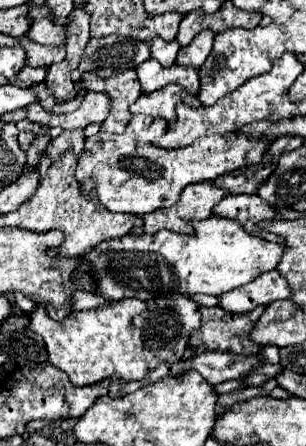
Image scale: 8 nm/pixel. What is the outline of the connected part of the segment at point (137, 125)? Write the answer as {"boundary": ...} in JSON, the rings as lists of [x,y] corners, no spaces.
{"boundary":[[[137,114],[129,120],[123,134],[99,132],[85,140],[75,174],[83,194],[95,192],[99,202],[111,212],[129,212],[141,216],[157,208],[173,206],[187,184],[213,180],[247,164],[259,164],[267,148],[265,142],[253,142],[239,134],[216,134],[197,139],[195,144],[181,150],[161,150],[155,148],[151,140],[165,134],[167,122],[163,118],[157,118],[155,122],[153,120],[155,118],[151,116]]]}

